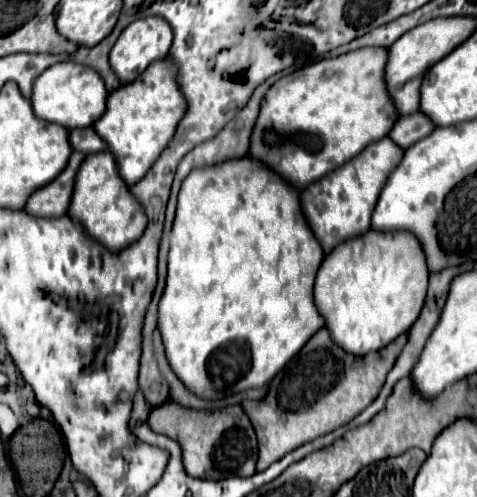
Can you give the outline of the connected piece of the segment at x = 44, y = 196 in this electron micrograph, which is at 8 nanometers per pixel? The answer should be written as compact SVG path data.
M74 152L70 156L66 170L56 180L52 180L50 184L46 184L44 188L36 190L30 196L30 200L26 204L26 212L34 214L34 216L42 216L42 218L68 214L68 204L72 200L76 172L78 172L84 156L86 156L84 152Z

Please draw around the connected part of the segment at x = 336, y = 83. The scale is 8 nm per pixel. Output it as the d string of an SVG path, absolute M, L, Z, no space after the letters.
M360 48L338 58L320 60L306 68L300 68L284 78L280 78L268 92L262 102L262 110L250 140L250 156L268 164L276 170L286 182L296 188L304 188L320 176L336 170L352 156L360 154L368 144L388 136L396 124L398 110L394 100L388 94L384 82L384 66L388 62L388 48Z

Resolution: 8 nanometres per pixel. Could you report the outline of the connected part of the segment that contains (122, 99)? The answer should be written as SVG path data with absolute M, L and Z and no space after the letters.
M170 60L152 62L144 76L120 86L108 96L108 108L94 124L94 130L108 144L108 150L118 162L120 176L128 186L134 186L158 160L162 150L172 140L176 126L188 110L188 102L178 86L178 66Z

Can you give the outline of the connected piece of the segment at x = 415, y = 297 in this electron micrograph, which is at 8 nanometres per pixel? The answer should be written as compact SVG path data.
M376 232L346 240L322 262L314 302L326 318L326 328L342 348L368 354L388 346L418 320L428 290L426 254L410 232Z

